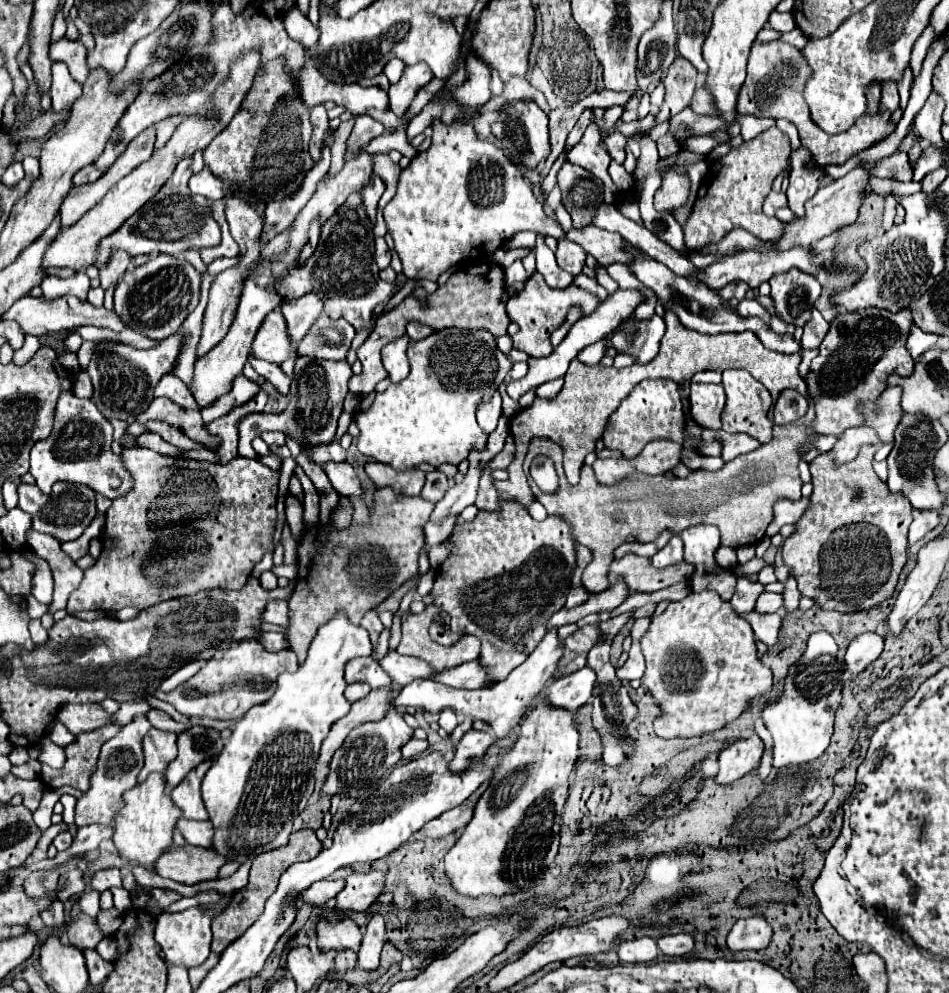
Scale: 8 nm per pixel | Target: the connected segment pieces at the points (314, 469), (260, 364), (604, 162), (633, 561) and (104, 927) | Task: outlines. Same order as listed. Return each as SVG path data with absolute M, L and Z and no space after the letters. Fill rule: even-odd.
M306 456L304 472L311 479L318 494L320 495L319 521L321 526L326 526L329 524L330 512L333 507L337 505L340 496L334 490L322 467L308 460Z
M252 354L248 356L248 362L252 364L252 368L262 374L268 382L272 382L282 394L288 394L288 388L290 388L290 378L283 372L282 368L278 364L270 364L270 362L264 362L260 358L252 358Z
M590 124L584 132L584 136L580 138L578 144L574 144L568 150L568 162L578 164L582 168L586 168L588 172L592 172L594 176L598 176L604 182L604 202L612 204L616 200L616 186L608 176L608 164L610 164L610 156L606 154L606 150L600 146L600 130L596 124Z
M628 552L622 558L616 558L608 568L608 582L610 587L618 580L624 580L624 584L636 592L652 592L666 588L676 582L684 582L692 574L692 566L686 562L680 562L676 566L670 566L668 570L652 570L650 558L638 556Z
M116 908L100 910L100 914L96 918L96 924L98 924L98 928L100 928L100 932L104 936L112 936L120 928L120 924L122 924L122 914Z

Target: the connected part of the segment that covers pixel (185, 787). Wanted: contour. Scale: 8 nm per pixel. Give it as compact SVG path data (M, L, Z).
M202 762L200 766L196 766L196 770L192 770L192 774L188 774L188 778L184 778L184 782L180 782L180 786L172 790L172 802L188 820L208 820L208 812L200 796L200 784L210 764L212 762Z

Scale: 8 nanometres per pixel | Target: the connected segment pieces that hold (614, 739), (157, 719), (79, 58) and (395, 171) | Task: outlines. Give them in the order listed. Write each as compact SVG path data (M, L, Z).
M628 612L614 616L606 622L600 622L600 630L606 634L604 642L598 642L590 652L588 652L588 666L592 666L596 670L596 686L594 686L594 710L592 710L592 722L594 728L598 730L600 738L602 738L602 762L606 766L620 766L622 760L630 760L634 754L634 742L626 736L628 732L628 724L638 716L638 708L636 704L630 700L626 688L622 686L622 682L616 676L614 666L608 660L608 652L610 652L610 644L612 644L612 636L618 634L618 630L628 622Z
M152 708L150 712L148 712L148 720L150 720L150 724L154 726L154 728L160 728L160 730L166 730L166 732L182 732L184 728L188 728L186 724L178 724L176 720L172 720L166 712L162 712L162 710L156 710L156 708Z
M60 38L50 46L50 60L64 62L78 84L84 84L90 74L90 68L86 64L86 50L84 46L80 46L80 42L70 42L66 38Z
M374 154L374 174L380 176L386 182L386 190L378 202L378 208L382 210L396 192L396 176L400 174L400 166L394 164L388 154Z

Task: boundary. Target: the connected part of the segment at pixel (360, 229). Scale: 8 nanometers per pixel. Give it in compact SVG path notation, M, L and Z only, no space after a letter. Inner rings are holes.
M352 194L340 210L328 220L328 226L320 232L320 244L312 258L304 266L292 266L288 270L288 276L284 276L278 286L280 294L286 298L298 298L306 294L308 290L316 290L326 300L324 314L330 318L344 316L358 332L364 328L372 330L372 312L376 304L384 302L390 298L394 292L398 292L398 284L388 284L382 282L378 274L378 266L374 262L374 234L372 234L374 224L368 220L364 206L362 206L362 196Z

